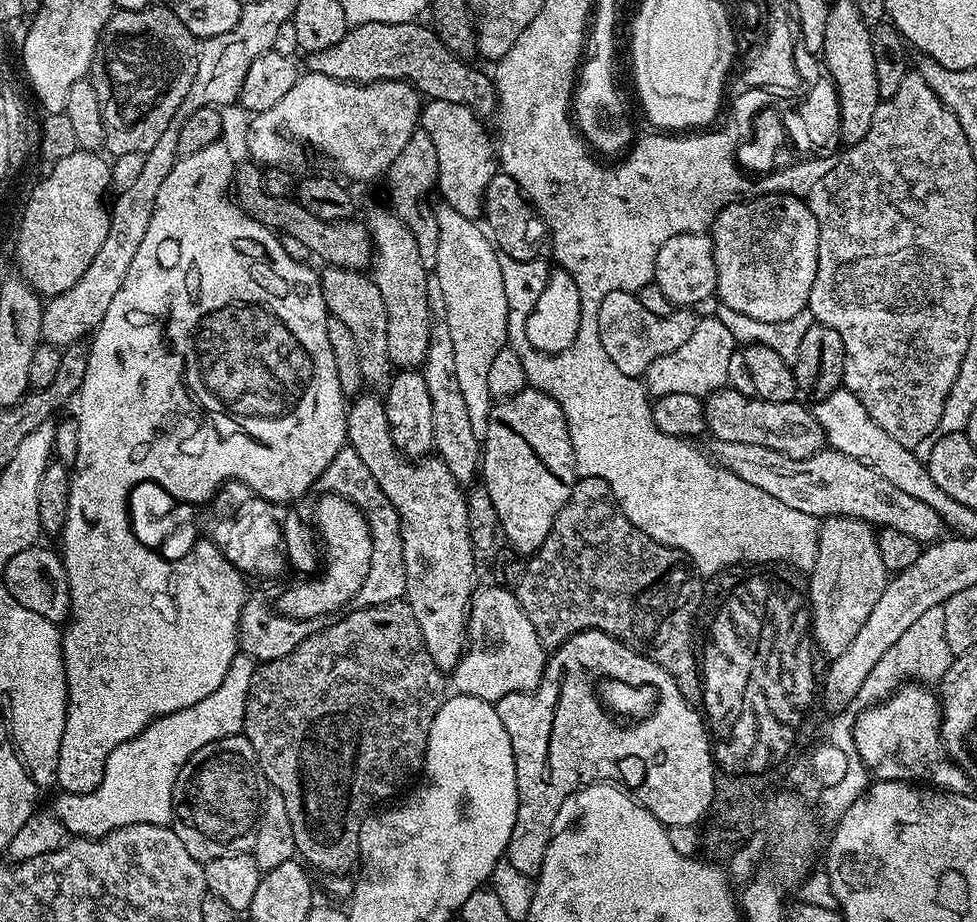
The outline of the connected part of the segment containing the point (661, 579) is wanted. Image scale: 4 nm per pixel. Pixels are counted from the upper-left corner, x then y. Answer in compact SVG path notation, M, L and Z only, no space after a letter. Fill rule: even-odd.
M580 476L577 479L566 506L562 506L562 510L558 510L558 518L554 518L554 526L550 530L550 534L546 534L546 542L542 542L538 551L531 553L527 560L528 565L525 566L524 573L521 574L516 588L514 587L514 595L522 606L526 618L530 618L530 626L534 626L534 634L538 634L538 638L543 642L545 649L555 650L579 632L604 632L607 636L621 640L627 648L632 648L634 651L642 653L646 658L650 658L658 666L662 666L662 670L671 673L676 680L678 690L682 690L682 698L686 698L688 704L703 705L702 668L698 663L697 653L695 656L692 650L692 620L688 617L688 615L692 616L696 612L696 606L692 602L698 601L702 596L701 577L694 571L692 564L689 563L683 552L679 552L678 549L671 548L662 542L654 542L654 538L650 538L650 534L638 530L638 526L634 526L634 522L630 522L630 518L626 518L626 514L620 509L620 503L614 498L610 486L606 482L602 482L602 478Z

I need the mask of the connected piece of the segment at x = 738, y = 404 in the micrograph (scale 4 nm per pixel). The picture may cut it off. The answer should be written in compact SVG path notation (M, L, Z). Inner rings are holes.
M723 387L704 400L704 423L707 431L722 442L750 442L750 446L766 446L766 450L778 450L790 458L810 458L825 447L824 431L816 424L816 417L800 405L800 402L766 402L751 396L738 394L738 390Z

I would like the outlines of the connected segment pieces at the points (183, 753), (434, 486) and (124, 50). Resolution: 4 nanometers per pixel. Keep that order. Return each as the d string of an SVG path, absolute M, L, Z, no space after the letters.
M238 654L226 678L222 678L222 686L218 686L214 694L206 694L206 698L202 698L202 702L194 702L194 706L171 712L168 716L159 716L134 738L122 742L122 746L118 746L114 754L106 758L102 782L98 782L95 790L53 795L47 803L37 808L26 826L14 834L7 855L13 861L29 860L60 847L67 836L99 838L127 824L167 825L174 815L174 782L190 754L215 740L243 733L246 702L256 665L257 661L251 656Z
M361 394L347 405L346 411L348 413L347 443L354 450L358 450L358 458L362 458L362 463L370 470L370 474L374 474L378 486L382 486L382 494L386 494L394 510L398 510L402 530L402 558L406 558L406 590L404 591L406 603L410 606L410 610L414 610L414 618L418 618L418 630L422 630L424 645L430 658L434 658L434 666L438 666L440 672L450 674L464 657L466 645L470 640L470 609L474 595L472 579L478 571L472 553L465 489L460 481L454 478L454 474L446 470L446 462L442 462L439 456L429 454L423 458L409 458L403 456L392 445L384 402L379 395Z
M153 3L142 10L116 10L100 31L100 41L96 47L96 56L92 60L90 79L94 91L98 94L98 106L102 110L102 122L106 126L104 148L112 151L113 157L122 154L148 152L162 138L162 130L170 126L176 116L178 106L194 82L198 66L198 38L178 22L172 9L163 3Z

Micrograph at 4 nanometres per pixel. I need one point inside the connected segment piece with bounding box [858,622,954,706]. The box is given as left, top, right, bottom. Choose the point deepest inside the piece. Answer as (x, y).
(921, 654)

